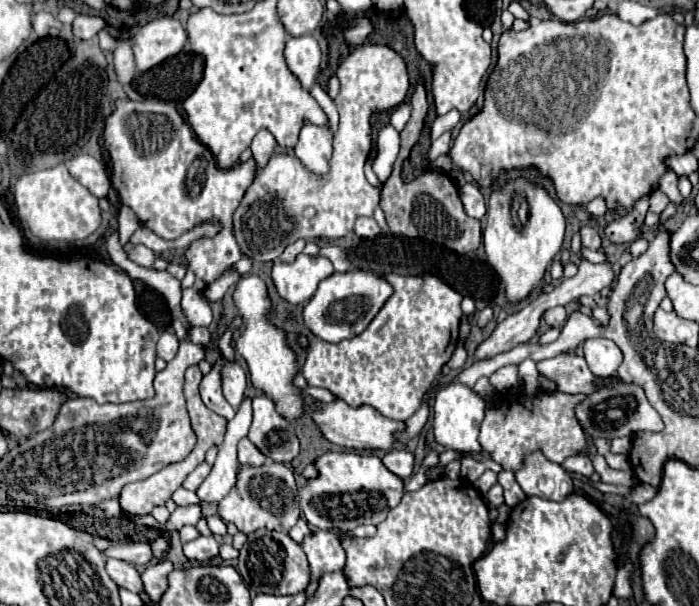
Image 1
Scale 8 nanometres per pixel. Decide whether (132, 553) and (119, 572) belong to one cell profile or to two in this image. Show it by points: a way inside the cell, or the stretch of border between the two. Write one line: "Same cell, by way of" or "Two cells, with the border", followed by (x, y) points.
Two cells, with the border (106, 557), (122, 559), (123, 561), (126, 561), (127, 563), (132, 563), (134, 566), (139, 568)

